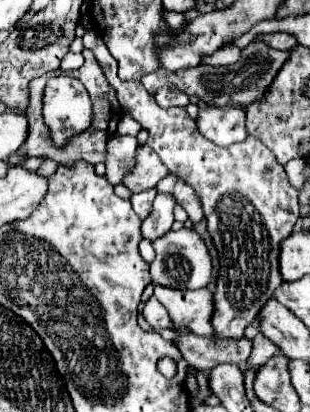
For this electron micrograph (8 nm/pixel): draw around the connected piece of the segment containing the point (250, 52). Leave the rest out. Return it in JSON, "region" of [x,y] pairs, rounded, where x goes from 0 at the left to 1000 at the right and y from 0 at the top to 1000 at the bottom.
{"region":[[[819,97],[813,107],[800,107],[800,117],[781,121],[781,146],[768,146],[761,155],[742,160],[671,160],[671,155],[645,155],[632,165],[587,165],[574,175],[548,175],[529,165],[510,165],[490,180],[471,180],[458,189],[465,214],[484,228],[503,228],[523,209],[568,209],[574,218],[587,218],[606,233],[639,233],[645,243],[658,243],[677,257],[800,257],[819,243],[845,238],[845,223],[858,223],[858,214],[871,209],[871,194],[884,194],[884,184],[897,180],[897,165],[910,165],[910,155],[929,146],[929,126],[903,126],[884,121],[832,97]]]}

